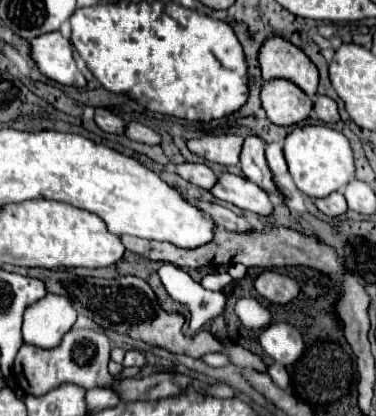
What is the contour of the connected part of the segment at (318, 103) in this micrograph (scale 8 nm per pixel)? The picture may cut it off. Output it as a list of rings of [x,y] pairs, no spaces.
[[[317,94],[315,104],[313,104],[313,110],[315,110],[317,118],[323,120],[323,122],[337,122],[337,120],[339,120],[337,104],[335,104],[335,100],[331,100],[329,96],[321,96],[321,94]]]

